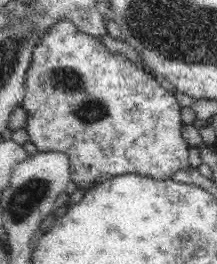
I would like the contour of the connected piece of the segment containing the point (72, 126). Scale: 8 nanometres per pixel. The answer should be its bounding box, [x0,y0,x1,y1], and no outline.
[19,18,190,190]

